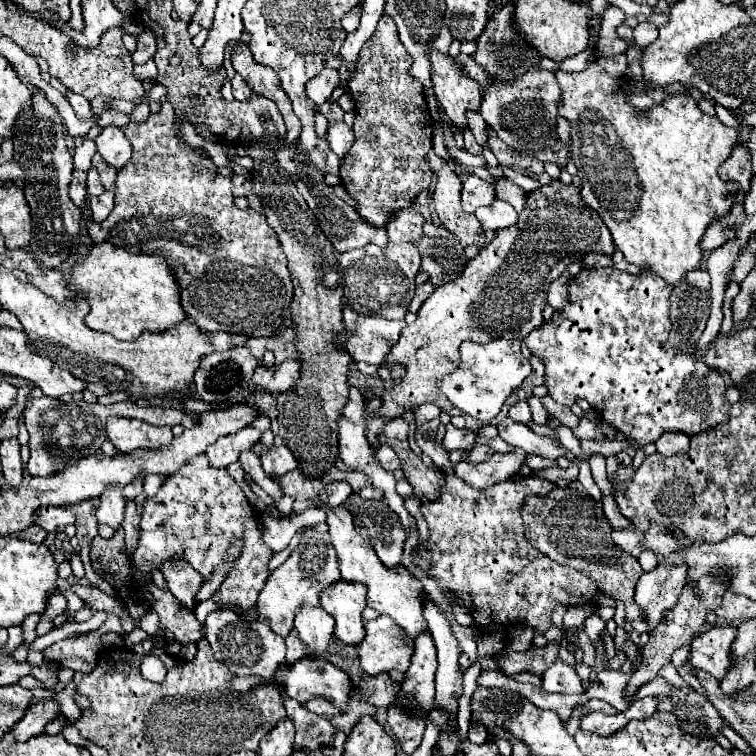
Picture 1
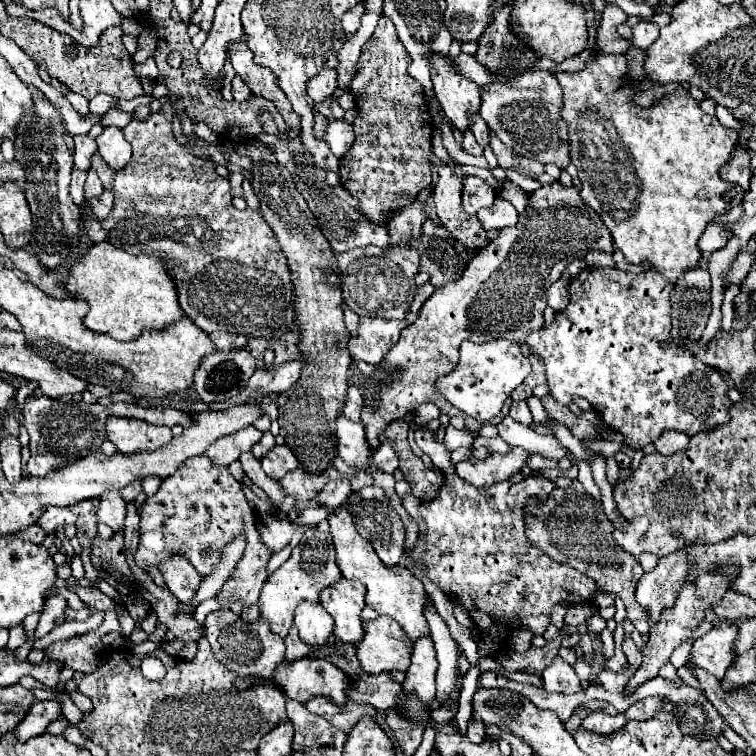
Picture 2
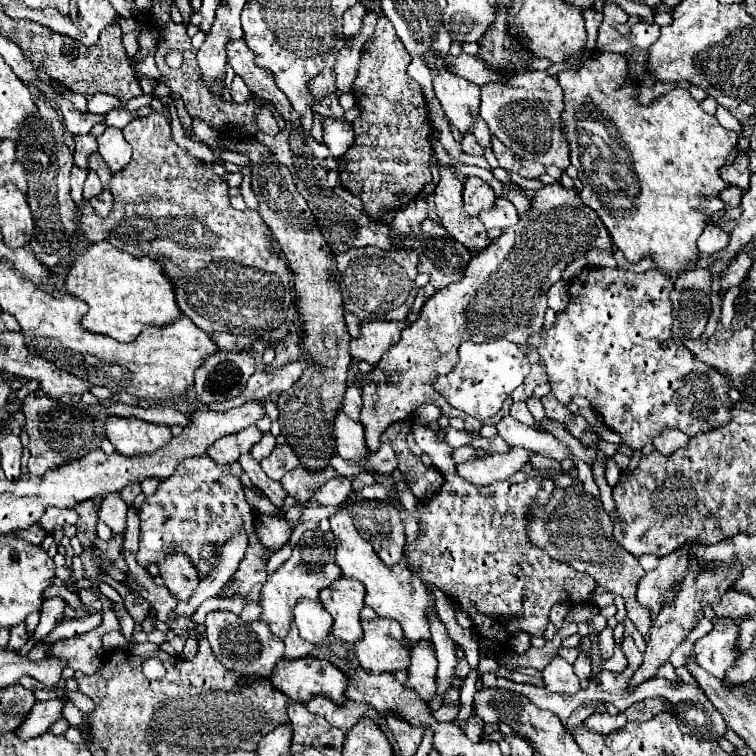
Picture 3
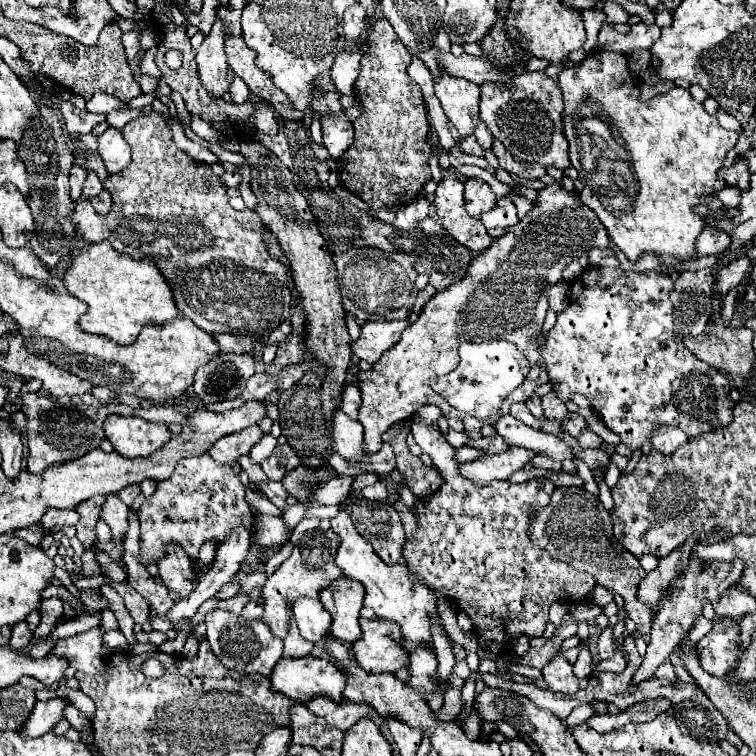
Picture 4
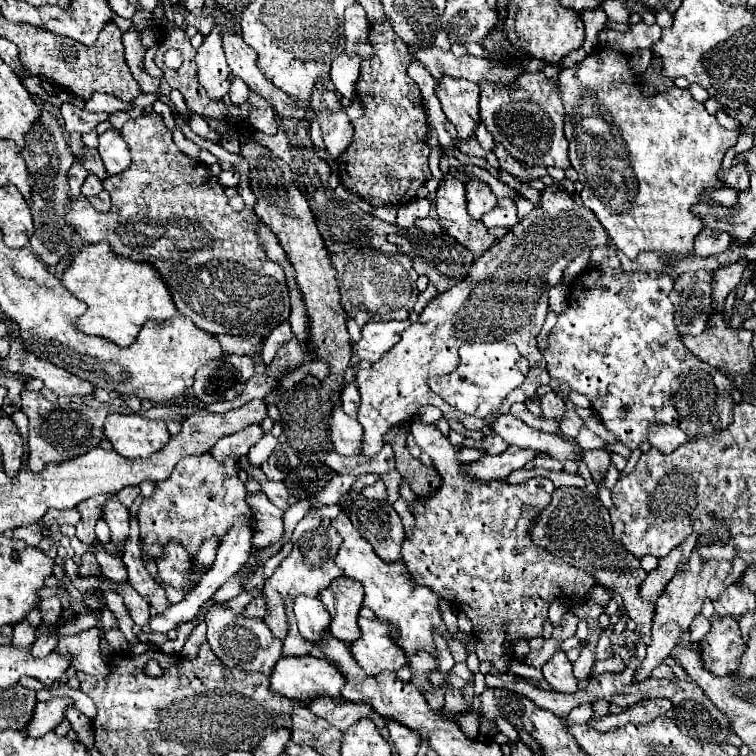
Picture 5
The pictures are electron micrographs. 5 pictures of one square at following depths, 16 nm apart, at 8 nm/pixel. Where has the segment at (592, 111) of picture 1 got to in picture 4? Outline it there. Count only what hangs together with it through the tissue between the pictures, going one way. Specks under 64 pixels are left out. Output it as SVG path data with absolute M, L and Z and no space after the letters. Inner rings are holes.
M594 50L586 60L582 60L580 64L576 64L574 68L566 68L558 74L558 86L562 90L562 100L564 100L564 134L566 134L566 140L570 142L570 162L572 166L578 170L578 180L584 184L582 192L580 192L580 200L584 206L588 206L590 210L596 212L598 220L604 224L604 228L608 230L608 236L610 240L614 242L614 246L618 250L622 250L626 254L628 260L636 262L638 256L642 252L654 252L654 254L660 254L660 264L668 270L674 270L682 260L688 260L688 258L694 258L696 256L696 250L694 250L694 242L696 242L696 236L702 232L704 228L704 216L698 216L692 208L698 206L698 204L706 204L708 208L716 210L716 208L722 208L722 202L716 202L710 194L724 188L726 184L718 178L718 170L722 168L722 162L724 162L724 156L730 148L734 148L734 144L738 142L738 132L730 132L730 130L724 130L716 116L710 116L704 106L700 102L696 102L688 90L684 88L672 88L668 90L666 94L660 94L652 100L642 100L640 98L640 82L637 78L634 78L628 70L628 61L624 54L618 54L618 52L608 52L608 50Z

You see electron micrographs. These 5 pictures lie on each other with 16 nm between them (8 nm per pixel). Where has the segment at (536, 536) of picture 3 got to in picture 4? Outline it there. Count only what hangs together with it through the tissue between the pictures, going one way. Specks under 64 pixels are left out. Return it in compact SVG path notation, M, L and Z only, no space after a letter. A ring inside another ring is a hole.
M566 486L556 488L552 500L546 508L538 510L530 524L530 538L536 546L544 548L550 556L572 564L578 570L588 572L596 578L600 586L606 590L620 594L624 598L626 614L630 620L636 622L636 630L646 636L650 634L652 626L652 606L642 604L636 596L636 588L640 580L646 576L638 558L624 550L624 546L616 540L612 532L612 520L608 510L602 506L596 490L584 490L580 486Z

